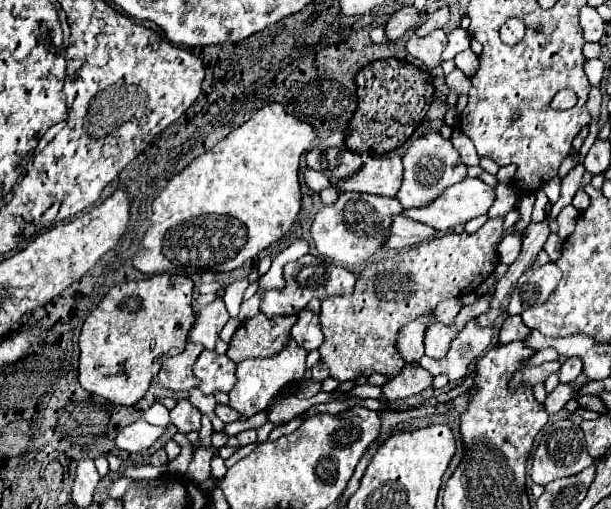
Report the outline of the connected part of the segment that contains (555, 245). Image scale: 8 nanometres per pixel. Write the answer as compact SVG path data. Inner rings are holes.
M551 232L546 242L546 246L543 247L543 249L549 255L551 262L555 262L561 257L562 250L560 249L562 248L562 245L563 241L558 237L558 235Z

